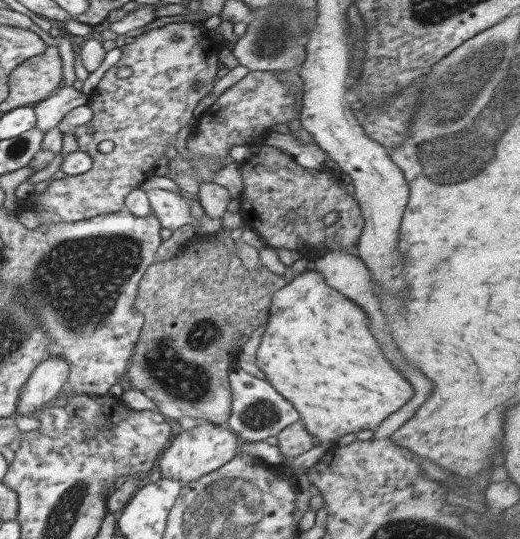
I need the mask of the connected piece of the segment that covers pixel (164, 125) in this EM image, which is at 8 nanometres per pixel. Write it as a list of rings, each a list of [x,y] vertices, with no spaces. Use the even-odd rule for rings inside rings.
[[[190,18],[151,31],[136,33],[135,41],[123,46],[119,61],[106,71],[92,91],[87,103],[94,111],[91,121],[72,131],[80,149],[92,157],[91,169],[80,176],[69,175],[62,179],[50,180],[48,190],[38,193],[38,197],[37,192],[33,193],[33,203],[37,205],[39,201],[44,209],[42,212],[33,209],[41,224],[88,220],[101,214],[124,210],[125,196],[154,175],[154,163],[164,155],[169,143],[175,143],[177,133],[188,123],[196,125],[198,117],[193,115],[193,109],[207,93],[211,93],[217,81],[215,75],[218,72],[220,48],[220,43],[207,33],[201,32],[190,22]],[[121,67],[129,67],[133,71],[132,75],[118,77],[117,71]],[[193,83],[199,83],[199,86],[192,89]],[[101,141],[113,141],[113,151],[110,153],[99,151],[97,145]]]

